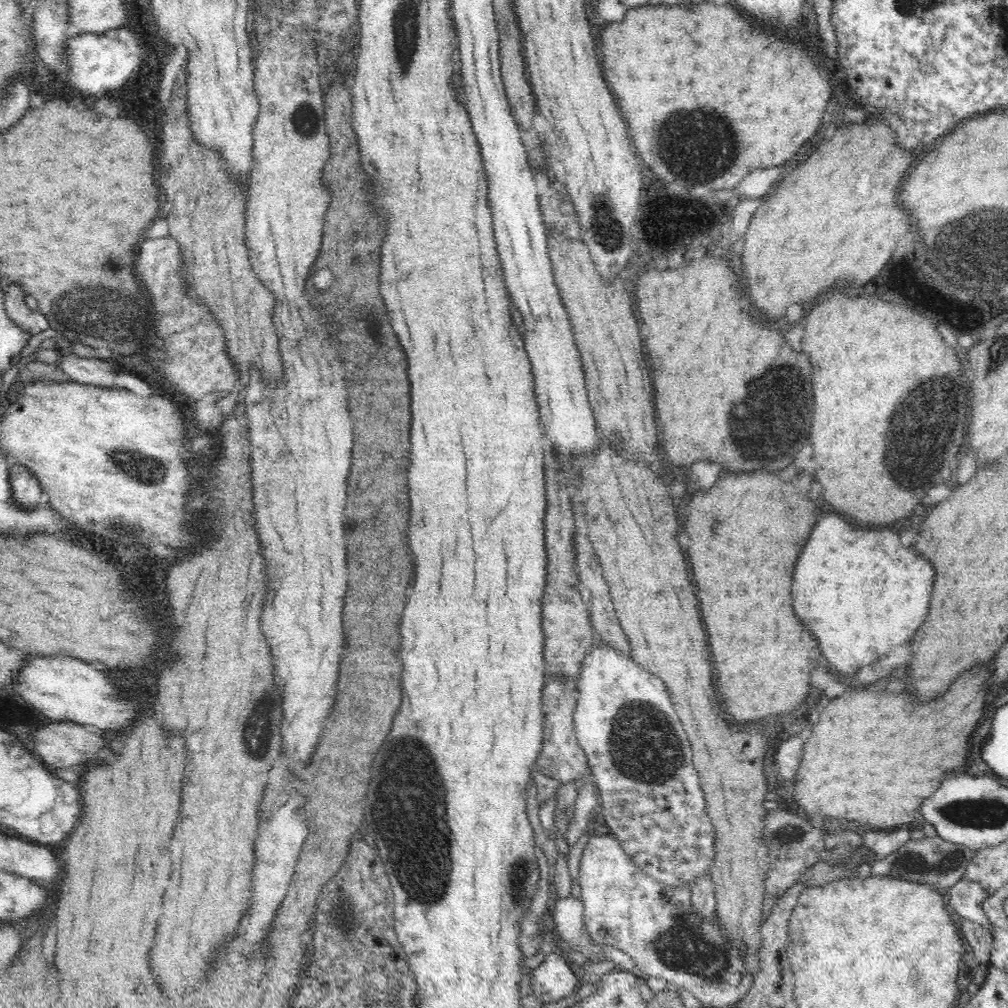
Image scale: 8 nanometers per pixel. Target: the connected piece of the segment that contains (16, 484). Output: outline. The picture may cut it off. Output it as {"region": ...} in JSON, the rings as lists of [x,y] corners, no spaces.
{"region":[[[19,464],[11,465],[9,473],[13,499],[25,510],[37,508],[43,490],[35,476],[25,466]]]}

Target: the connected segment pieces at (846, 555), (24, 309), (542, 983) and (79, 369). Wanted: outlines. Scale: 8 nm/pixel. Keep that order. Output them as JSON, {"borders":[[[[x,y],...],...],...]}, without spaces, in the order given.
{"borders":[[[[828,514],[814,526],[798,558],[792,586],[794,612],[814,632],[829,669],[836,675],[853,677],[862,666],[878,661],[892,646],[906,644],[914,636],[926,618],[932,584],[934,568],[930,562],[922,560],[912,548],[904,548],[896,532],[854,528],[838,514]]],[[[10,286],[10,290],[6,289],[4,306],[8,318],[30,334],[40,334],[51,328],[44,314],[34,312],[26,305],[25,297],[18,286]]],[[[556,951],[546,955],[540,965],[529,972],[526,985],[531,985],[532,994],[540,1002],[556,1002],[577,990],[582,982],[581,974],[575,966],[565,956]]],[[[63,352],[63,357],[56,363],[72,381],[100,386],[101,388],[116,388],[114,375],[118,372],[104,359],[81,358],[73,352]]]]}

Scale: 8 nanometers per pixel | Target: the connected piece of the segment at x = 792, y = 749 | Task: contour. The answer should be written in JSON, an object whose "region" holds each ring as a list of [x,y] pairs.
{"region":[[[794,731],[790,737],[783,737],[783,741],[776,748],[774,763],[778,764],[779,780],[788,787],[795,779],[801,763],[805,741]]]}

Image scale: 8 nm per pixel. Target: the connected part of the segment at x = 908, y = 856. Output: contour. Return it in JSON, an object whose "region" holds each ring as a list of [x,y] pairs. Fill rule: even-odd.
{"region":[[[916,833],[904,846],[891,852],[882,860],[872,861],[871,874],[874,876],[891,876],[918,884],[929,884],[936,889],[952,888],[962,880],[968,864],[972,862],[975,851],[966,846],[946,842],[938,835],[926,837]]]}

